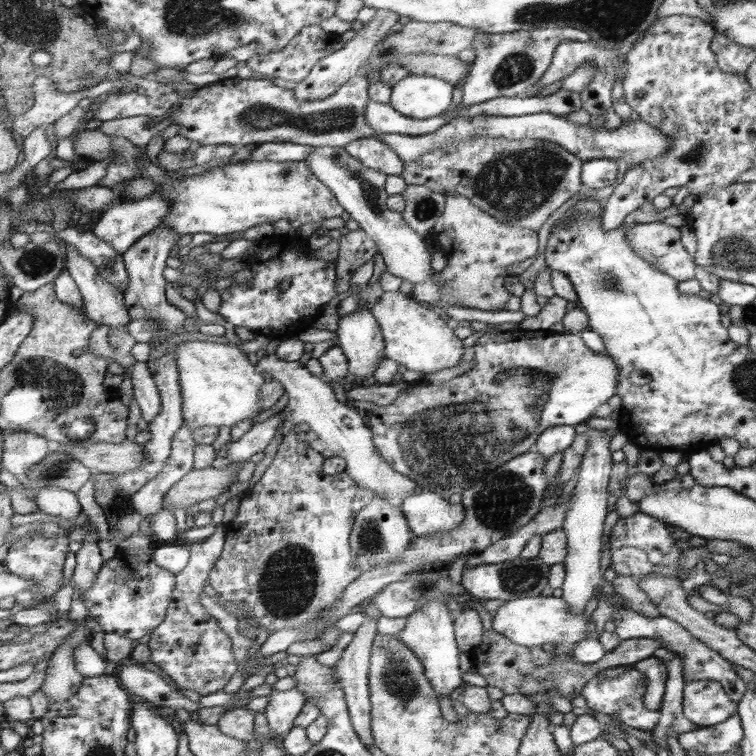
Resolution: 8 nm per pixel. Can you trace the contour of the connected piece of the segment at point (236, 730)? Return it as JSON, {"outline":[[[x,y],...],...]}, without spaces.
{"outline":[[[234,708],[222,713],[217,727],[228,736],[250,743],[251,750],[259,750],[261,744],[255,739],[253,722],[256,712],[244,708]]]}

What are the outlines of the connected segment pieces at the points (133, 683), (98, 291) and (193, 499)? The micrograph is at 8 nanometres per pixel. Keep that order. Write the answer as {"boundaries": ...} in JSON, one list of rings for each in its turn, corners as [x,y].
{"boundaries":[[[[136,662],[122,668],[120,680],[130,694],[158,708],[166,711],[184,709],[188,712],[198,712],[199,710],[198,703],[178,694],[159,674],[145,670],[144,666],[138,666]]],[[[62,242],[62,247],[65,252],[65,270],[70,273],[72,281],[76,284],[80,296],[82,296],[85,315],[90,320],[96,321],[98,324],[106,324],[112,329],[125,327],[130,322],[131,317],[128,316],[128,311],[124,306],[123,292],[116,286],[112,286],[110,282],[102,280],[96,272],[97,268],[94,263],[83,254],[80,254],[80,251],[74,246]]],[[[228,466],[224,471],[215,467],[204,470],[193,469],[186,476],[183,476],[172,488],[169,488],[163,496],[162,508],[172,510],[173,508],[184,508],[208,500],[217,498],[230,483],[228,490],[234,491],[237,476],[231,482],[232,470]]]]}

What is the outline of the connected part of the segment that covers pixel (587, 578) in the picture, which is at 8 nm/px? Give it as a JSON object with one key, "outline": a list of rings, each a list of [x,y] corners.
{"outline":[[[587,424],[575,428],[577,434],[586,435],[589,440],[587,451],[583,454],[583,462],[579,468],[579,478],[576,488],[570,497],[570,506],[562,525],[567,536],[567,557],[563,560],[565,566],[565,581],[558,594],[571,606],[571,612],[580,616],[588,598],[592,598],[598,584],[604,584],[606,579],[600,570],[600,548],[602,548],[602,530],[606,518],[606,498],[608,498],[608,478],[612,470],[612,458],[608,448],[608,438],[604,440],[598,430],[592,430]]]}

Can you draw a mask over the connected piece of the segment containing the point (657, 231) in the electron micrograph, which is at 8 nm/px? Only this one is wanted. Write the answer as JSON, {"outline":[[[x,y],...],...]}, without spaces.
{"outline":[[[662,222],[622,226],[628,228],[627,240],[635,251],[651,261],[660,272],[680,282],[695,278],[697,264],[681,241],[681,230],[678,227]]]}

